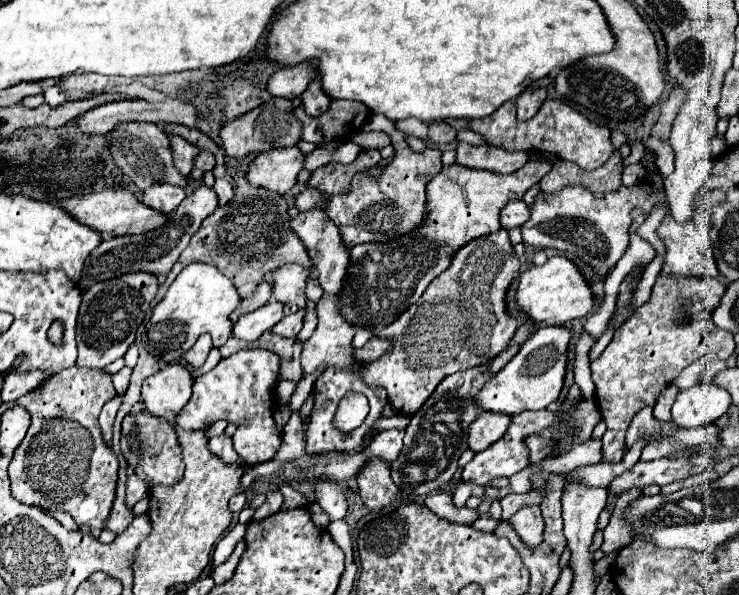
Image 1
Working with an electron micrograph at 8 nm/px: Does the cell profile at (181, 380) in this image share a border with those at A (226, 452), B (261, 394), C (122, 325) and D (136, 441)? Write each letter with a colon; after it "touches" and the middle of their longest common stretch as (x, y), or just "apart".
A: apart
B: touches (189, 398)
C: apart
D: touches (156, 415)

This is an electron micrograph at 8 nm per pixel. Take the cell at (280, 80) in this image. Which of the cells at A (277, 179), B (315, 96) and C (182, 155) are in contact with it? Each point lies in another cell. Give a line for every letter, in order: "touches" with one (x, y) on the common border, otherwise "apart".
A: apart
B: touches (307, 86)
C: apart

